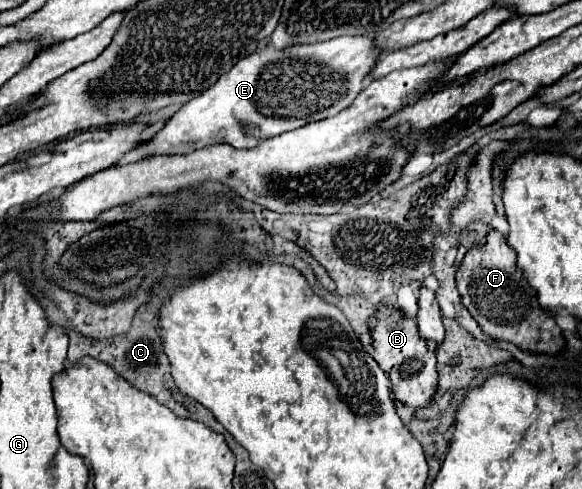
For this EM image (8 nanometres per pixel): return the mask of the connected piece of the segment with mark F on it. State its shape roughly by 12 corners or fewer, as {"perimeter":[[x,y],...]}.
{"perimeter":[[498,230],[456,270],[490,338],[554,354],[562,332]]}

